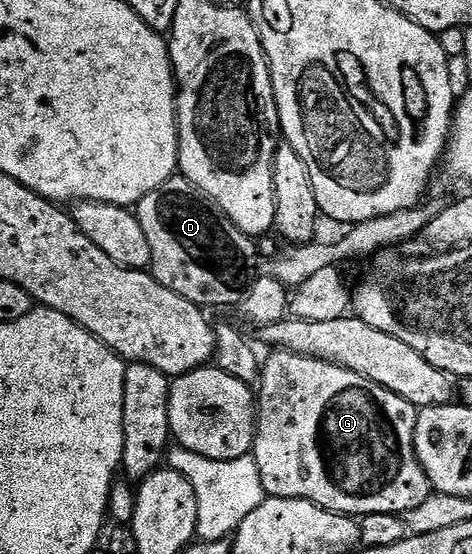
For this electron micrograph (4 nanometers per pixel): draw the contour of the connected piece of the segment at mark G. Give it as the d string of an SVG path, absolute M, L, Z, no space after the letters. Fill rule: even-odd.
M279 348L268 353L270 356L264 357L263 363L259 368L259 385L261 384L261 392L259 388L259 399L255 404L255 431L253 433L253 446L251 449L251 455L255 466L259 470L259 478L263 482L263 490L266 497L274 496L275 498L303 498L304 500L310 500L315 502L315 506L319 506L323 510L331 510L332 512L340 512L343 516L351 516L354 518L360 518L363 516L370 516L371 514L404 514L415 510L415 506L420 506L421 503L427 502L427 498L431 494L429 481L425 478L425 471L419 461L417 461L417 455L415 454L415 426L417 425L417 409L411 402L407 402L407 398L399 398L399 394L395 394L391 390L387 390L383 386L379 386L375 382L371 382L371 378L367 378L363 374L355 374L355 370L347 370L343 366L338 364L328 364L326 360L316 360L310 356L296 356L294 352L288 352L286 348Z

